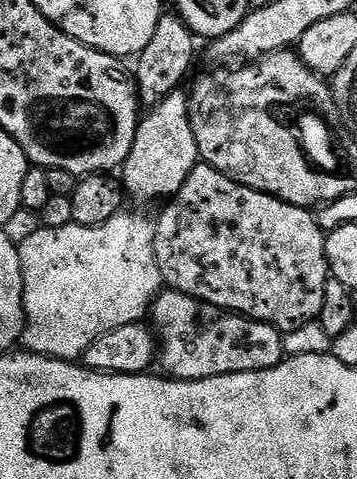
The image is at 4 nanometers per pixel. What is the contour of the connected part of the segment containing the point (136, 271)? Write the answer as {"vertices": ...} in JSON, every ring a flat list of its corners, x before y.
{"vertices":[[126,214,113,215,99,227,85,227,73,221,67,222,67,227,42,227,17,244,26,310,26,327,22,330,20,343,25,350,53,359,78,361,85,356,88,345,104,337,104,333,147,318,156,296,164,287,156,261,154,223,142,215]]}

